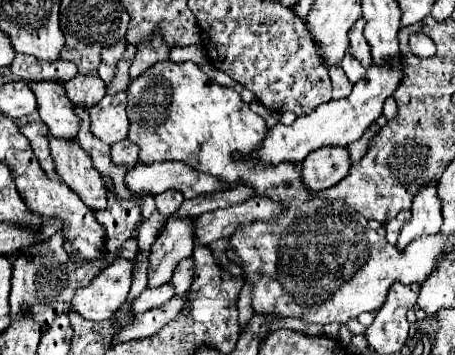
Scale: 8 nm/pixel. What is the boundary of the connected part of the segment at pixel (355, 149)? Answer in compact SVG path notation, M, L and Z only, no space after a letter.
M374 123L358 141L354 141L354 143L350 143L348 145L348 151L350 151L350 157L352 157L352 163L356 163L358 159L362 159L362 155L366 153L366 149L368 149L368 143L370 143L370 139L376 135L380 131L380 127L378 127L378 123Z

